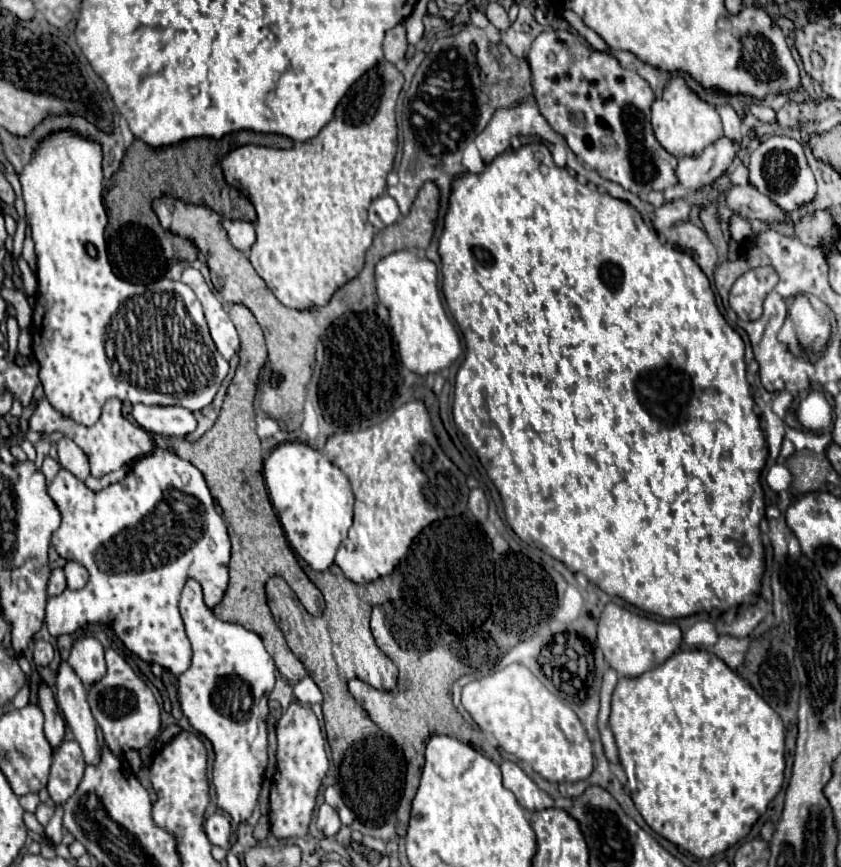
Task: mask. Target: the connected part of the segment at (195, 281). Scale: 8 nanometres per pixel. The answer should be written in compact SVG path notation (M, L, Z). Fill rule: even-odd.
M191 267L185 269L181 281L187 283L195 291L197 299L201 301L203 311L205 311L205 319L209 323L211 337L213 337L219 353L225 359L231 359L239 349L239 335L237 335L237 329L231 323L227 311L223 309L221 301L211 293L211 289L207 287L203 275L197 269L191 269Z

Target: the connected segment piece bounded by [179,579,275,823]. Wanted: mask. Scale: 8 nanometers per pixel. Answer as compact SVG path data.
M195 579L185 583L179 609L193 645L193 663L179 675L181 707L189 723L213 743L217 807L241 823L257 805L267 767L267 695L275 685L275 663L259 635L217 619L205 607L201 585Z

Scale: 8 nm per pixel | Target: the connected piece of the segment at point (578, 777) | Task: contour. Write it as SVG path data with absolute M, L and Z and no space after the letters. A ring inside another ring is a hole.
M511 663L505 669L491 673L483 679L477 679L463 687L463 707L469 711L473 721L479 725L483 733L487 733L503 751L515 755L519 761L531 763L531 767L547 781L553 783L575 783L583 781L593 771L593 753L591 741L575 715L563 701L559 701L527 667L519 663Z

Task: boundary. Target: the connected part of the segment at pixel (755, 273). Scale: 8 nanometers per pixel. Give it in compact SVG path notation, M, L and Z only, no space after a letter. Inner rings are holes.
M758 265L741 275L731 288L729 305L743 321L755 321L763 313L763 299L777 287L779 275L771 265Z

